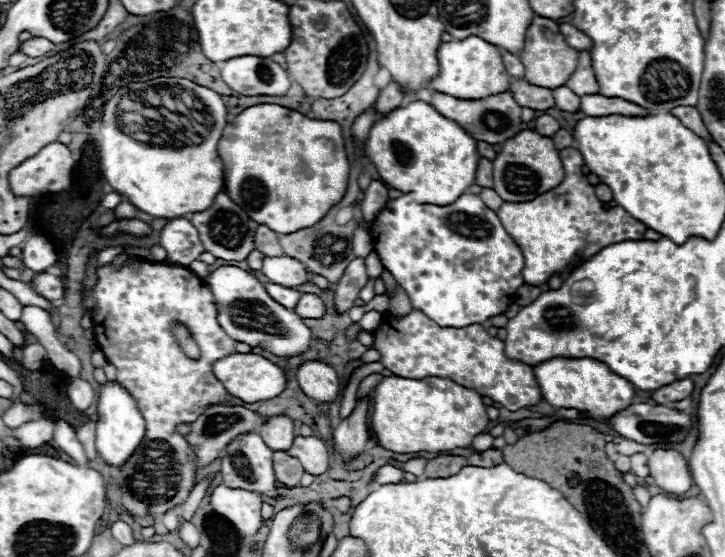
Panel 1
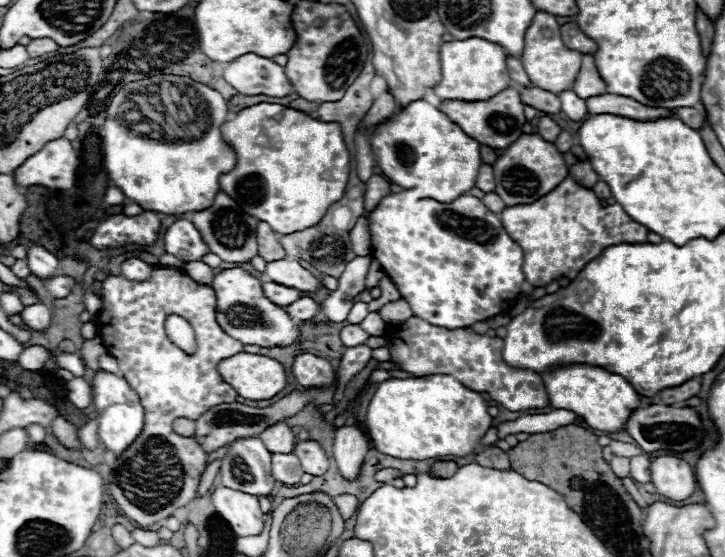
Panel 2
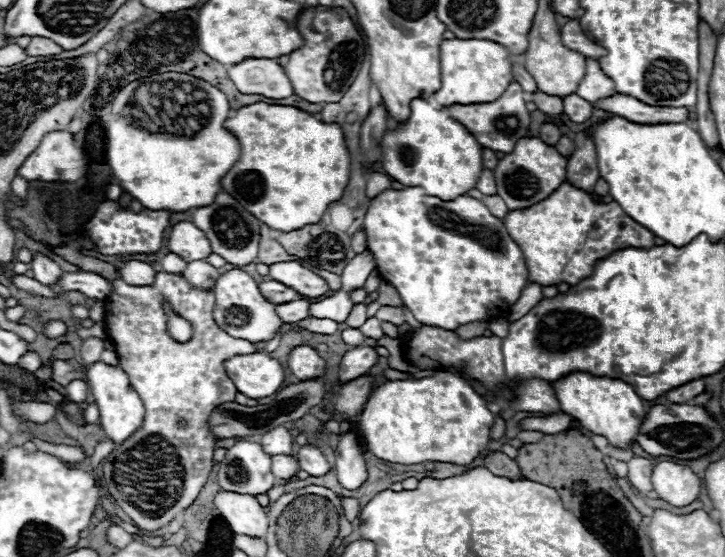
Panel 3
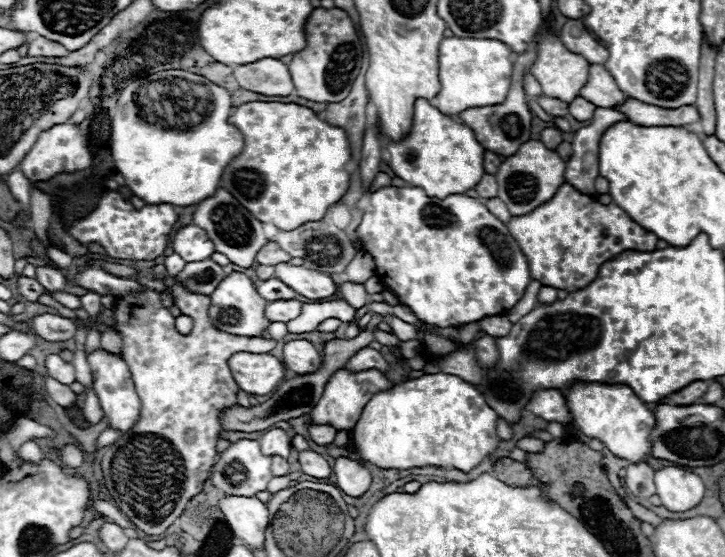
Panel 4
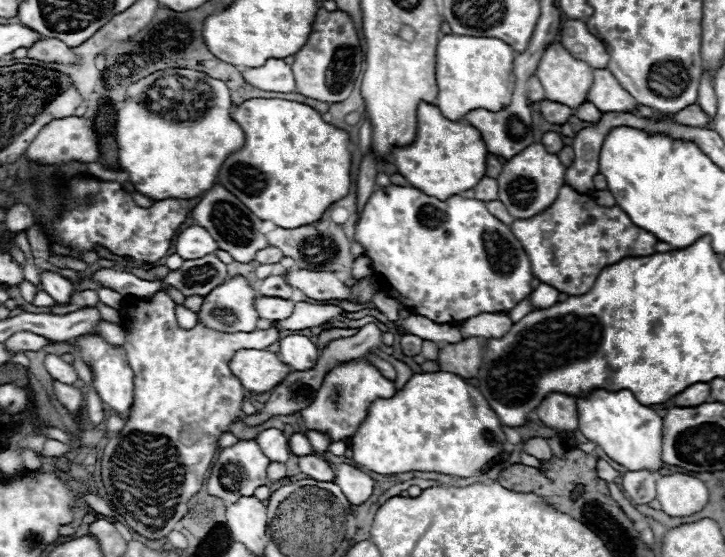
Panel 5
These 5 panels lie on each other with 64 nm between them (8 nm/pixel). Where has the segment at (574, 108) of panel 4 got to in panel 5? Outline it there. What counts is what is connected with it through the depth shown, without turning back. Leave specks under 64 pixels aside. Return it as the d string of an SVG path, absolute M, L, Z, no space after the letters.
M584 102L584 104L580 104L578 108L576 108L576 112L574 112L580 120L584 120L584 122L598 122L598 118L600 118L600 110L594 106L594 104L590 104L590 102Z

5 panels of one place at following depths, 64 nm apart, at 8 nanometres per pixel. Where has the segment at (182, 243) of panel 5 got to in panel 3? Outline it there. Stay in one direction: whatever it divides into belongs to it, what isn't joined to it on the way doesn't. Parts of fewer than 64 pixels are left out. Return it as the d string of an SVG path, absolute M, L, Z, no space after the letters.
M188 220L172 226L172 230L168 234L168 250L178 254L186 262L204 260L206 256L212 254L208 238L202 234L202 230L198 230Z

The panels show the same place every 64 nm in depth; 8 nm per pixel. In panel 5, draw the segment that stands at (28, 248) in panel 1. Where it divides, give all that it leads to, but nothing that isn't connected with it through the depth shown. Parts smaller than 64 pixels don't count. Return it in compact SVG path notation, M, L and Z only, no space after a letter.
M42 272L40 282L42 282L42 290L48 292L56 302L60 302L60 304L70 302L70 298L74 294L74 286L68 278L64 278L56 272Z

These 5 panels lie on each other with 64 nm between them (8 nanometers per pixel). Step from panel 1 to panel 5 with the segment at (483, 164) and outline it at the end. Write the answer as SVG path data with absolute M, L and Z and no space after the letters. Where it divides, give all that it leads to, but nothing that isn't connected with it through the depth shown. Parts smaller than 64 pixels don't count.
M484 176L476 186L474 186L474 192L476 192L476 198L478 200L496 200L498 198L498 184L494 178L490 176Z

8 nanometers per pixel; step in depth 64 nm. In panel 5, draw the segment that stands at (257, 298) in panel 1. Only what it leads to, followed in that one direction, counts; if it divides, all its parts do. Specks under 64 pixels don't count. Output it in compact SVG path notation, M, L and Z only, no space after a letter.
M234 276L226 282L222 282L222 286L216 286L204 300L204 306L200 310L200 320L218 332L254 332L256 324L258 324L258 312L254 308L254 300L258 298L258 294L250 288L248 280L242 276Z

